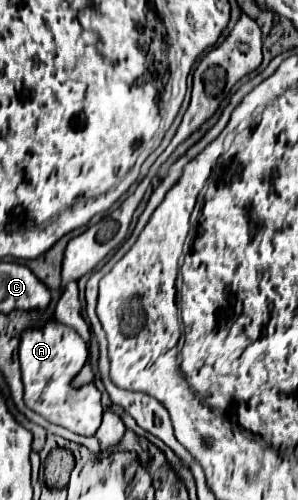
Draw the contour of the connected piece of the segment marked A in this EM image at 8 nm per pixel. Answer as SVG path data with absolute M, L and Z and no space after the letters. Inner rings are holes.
M49 320L41 330L27 330L21 336L21 374L25 386L25 404L45 420L59 424L75 434L91 436L101 422L101 394L95 384L73 388L71 380L87 362L87 346L83 338L69 326Z

